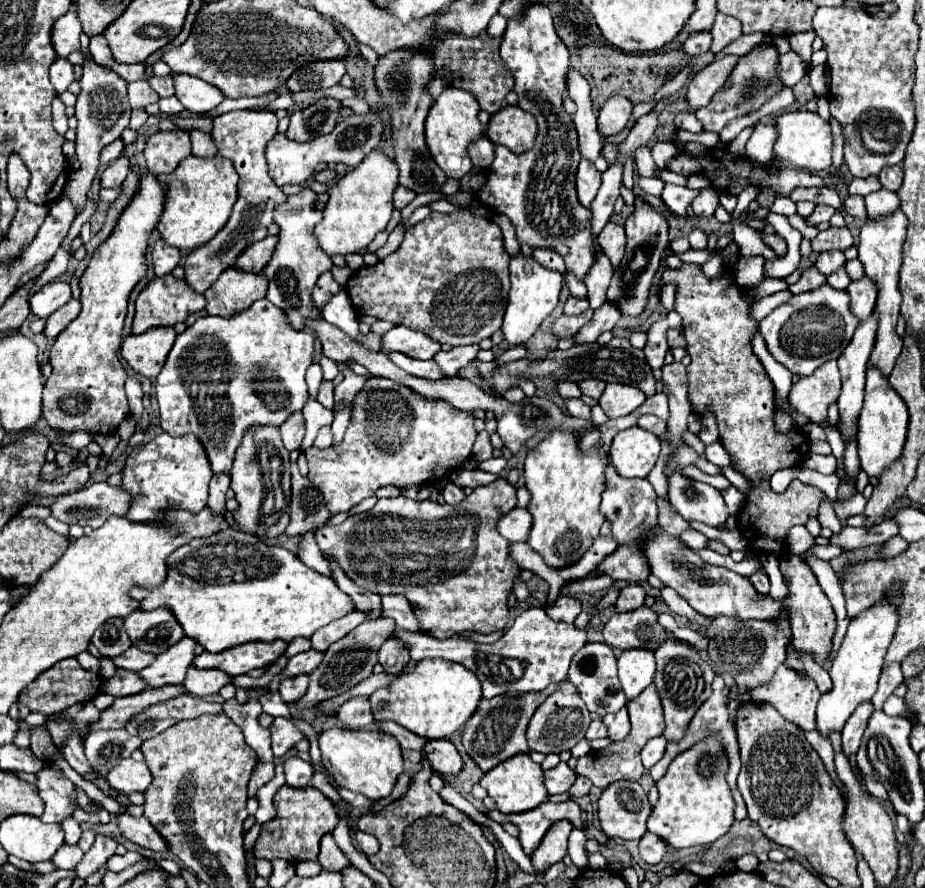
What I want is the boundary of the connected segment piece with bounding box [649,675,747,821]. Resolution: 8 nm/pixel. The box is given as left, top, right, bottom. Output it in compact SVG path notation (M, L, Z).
M716 675L712 682L713 695L711 695L711 697L701 705L701 709L695 713L695 717L693 717L693 721L691 721L691 725L689 725L689 733L681 739L681 743L677 743L677 745L667 745L665 757L663 757L657 765L653 765L653 767L649 769L649 775L653 777L653 781L659 781L659 779L665 775L665 771L667 771L667 767L669 767L669 763L673 761L675 755L679 755L681 751L691 749L691 745L703 741L705 737L717 735L719 741L721 741L721 745L723 745L723 751L725 751L725 755L727 755L727 759L729 759L729 769L727 769L727 775L725 775L725 777L727 777L727 783L729 783L731 793L733 793L733 799L735 799L735 821L741 821L741 819L747 817L747 813L745 813L745 801L743 801L743 797L741 797L741 793L739 793L739 789L737 789L737 775L739 775L739 769L741 769L741 761L739 761L739 747L737 747L737 737L735 737L735 725L733 725L733 721L731 721L731 717L729 717L729 711L727 711L727 697L723 695L723 689L725 689L724 680Z

